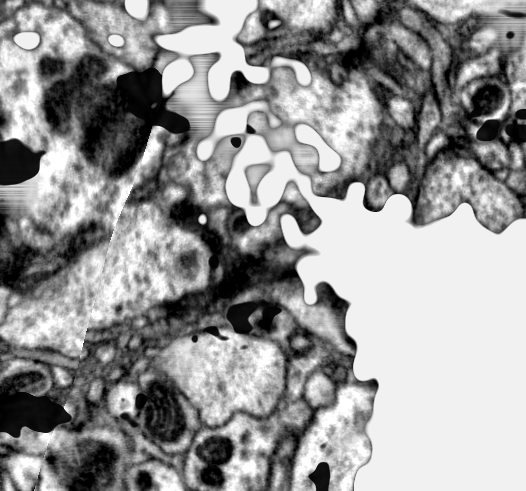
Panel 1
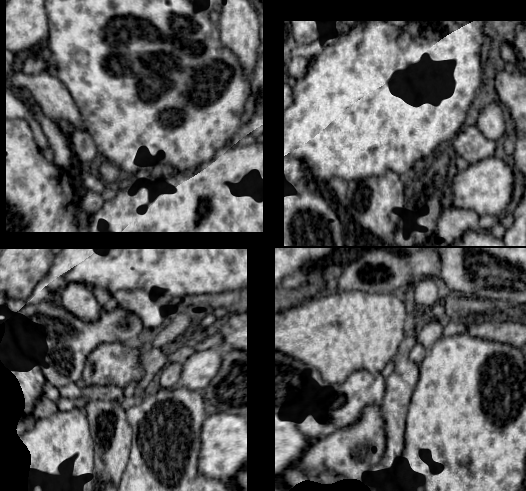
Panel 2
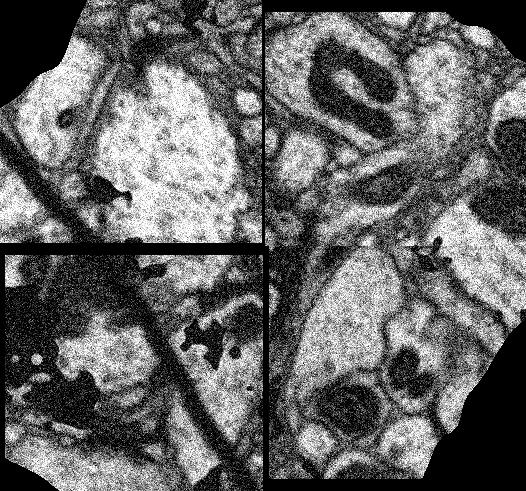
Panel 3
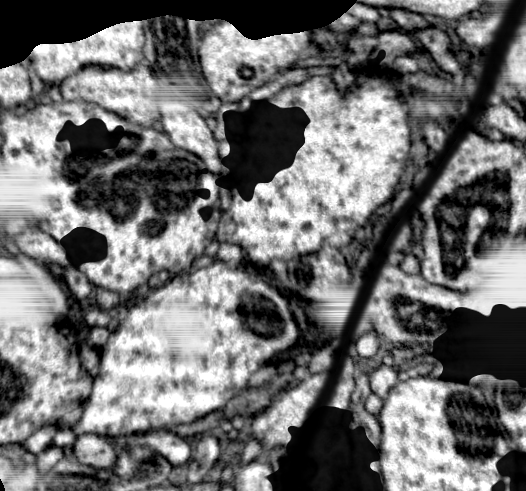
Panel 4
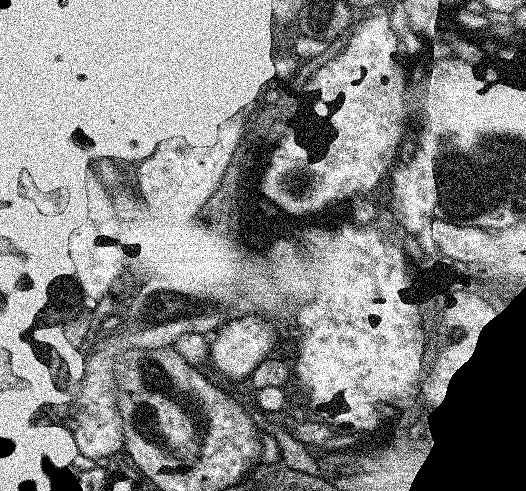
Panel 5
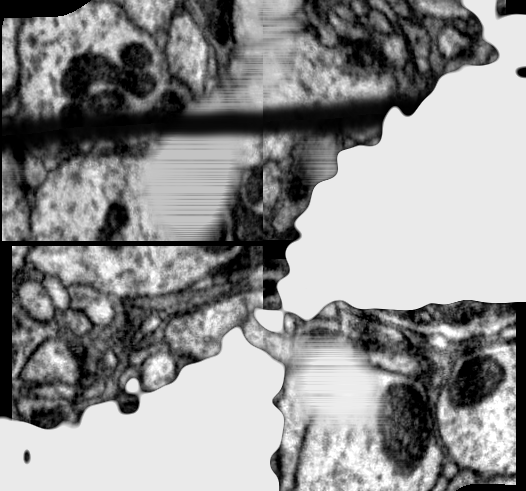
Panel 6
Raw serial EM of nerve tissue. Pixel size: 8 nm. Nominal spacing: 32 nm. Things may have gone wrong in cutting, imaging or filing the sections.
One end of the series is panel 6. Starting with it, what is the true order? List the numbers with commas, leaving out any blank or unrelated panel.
6, 2, 4, 3, 5, 1

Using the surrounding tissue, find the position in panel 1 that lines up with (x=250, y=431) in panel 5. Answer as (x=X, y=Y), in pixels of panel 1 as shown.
(x=432, y=174)

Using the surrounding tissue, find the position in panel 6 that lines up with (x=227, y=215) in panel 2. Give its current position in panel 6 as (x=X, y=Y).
(x=137, y=230)

